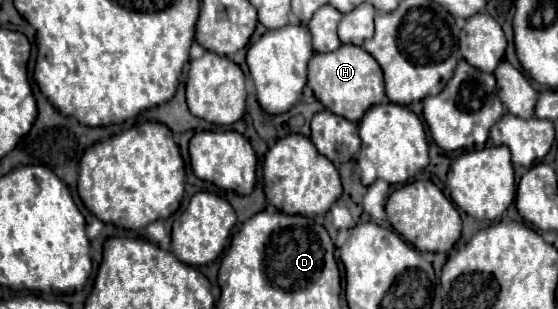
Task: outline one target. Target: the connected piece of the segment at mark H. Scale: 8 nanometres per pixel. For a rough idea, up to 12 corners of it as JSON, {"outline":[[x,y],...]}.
{"outline":[[353,44],[313,54],[309,88],[359,122],[385,100],[377,60]]}

